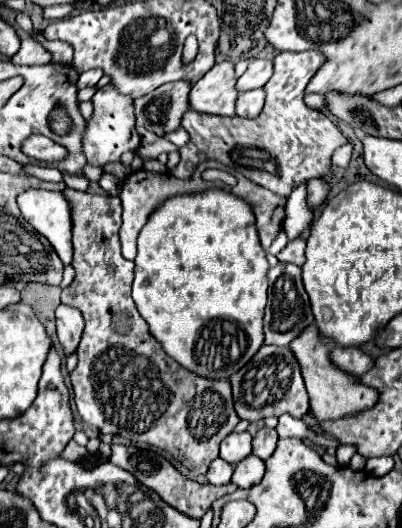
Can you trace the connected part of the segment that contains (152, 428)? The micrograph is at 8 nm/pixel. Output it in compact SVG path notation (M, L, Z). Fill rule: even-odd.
M64 188L72 212L72 266L76 276L68 288L62 290L62 302L76 306L86 320L82 340L78 346L78 364L70 374L78 414L84 422L98 428L100 434L116 434L130 442L144 442L170 452L182 466L196 474L204 474L208 464L218 456L220 442L236 428L240 418L234 410L234 400L228 380L200 378L180 364L176 364L162 346L150 336L148 324L138 316L130 286L134 280L134 262L128 262L120 252L118 228L122 224L122 204L118 196L92 196L74 188ZM198 402L200 426L192 426L192 408Z

